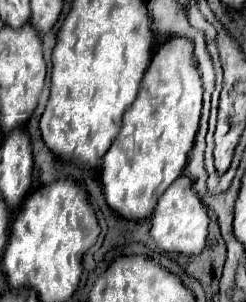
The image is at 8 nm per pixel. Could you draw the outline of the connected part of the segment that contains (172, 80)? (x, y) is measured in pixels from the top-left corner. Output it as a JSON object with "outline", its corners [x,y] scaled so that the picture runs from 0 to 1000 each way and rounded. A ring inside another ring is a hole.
{"outline":[[[748,126],[659,139],[585,245],[561,325],[496,391],[488,437],[415,523],[431,675],[512,728],[602,722],[667,623],[748,563],[813,404],[821,265],[780,146]]]}

